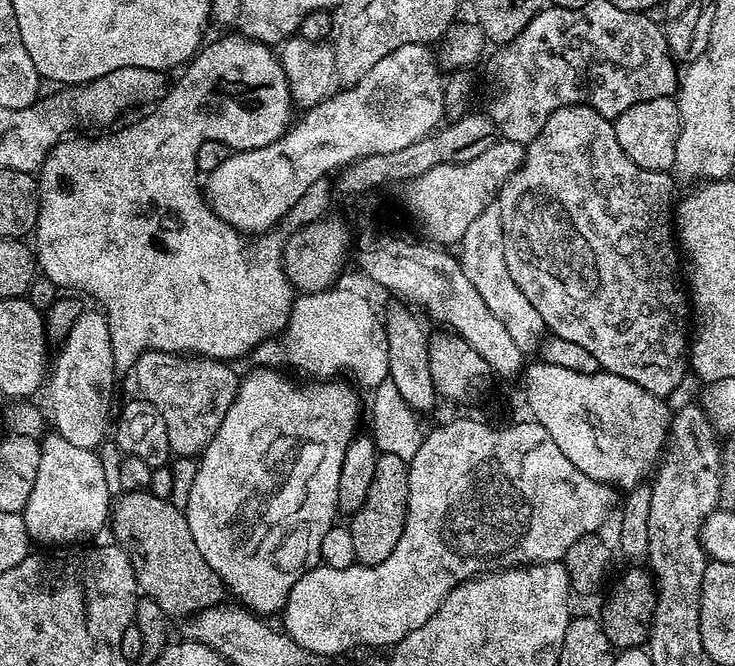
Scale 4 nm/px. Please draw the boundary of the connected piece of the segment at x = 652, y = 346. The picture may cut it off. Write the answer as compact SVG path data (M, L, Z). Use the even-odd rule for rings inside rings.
M570 105L566 108L556 109L545 120L545 125L538 135L526 145L524 160L520 164L520 169L505 182L503 188L498 193L498 203L500 205L500 213L502 214L502 230L504 231L504 242L508 245L508 269L514 278L514 282L518 282L518 286L522 290L522 294L526 294L526 298L534 306L534 310L538 310L538 314L542 318L545 329L553 337L560 337L569 342L576 342L583 349L588 350L590 354L594 354L599 367L605 372L613 372L622 378L630 378L630 382L638 382L638 386L642 386L642 390L650 390L650 394L661 398L667 398L676 387L684 380L684 368L686 372L686 353L690 348L690 300L686 295L685 285L682 283L682 260L678 255L678 244L674 239L674 199L672 200L672 180L673 177L668 172L647 172L642 166L638 166L632 161L622 150L622 146L618 146L618 138L616 137L616 125L611 119L603 117L602 114L595 112L594 109L586 105Z

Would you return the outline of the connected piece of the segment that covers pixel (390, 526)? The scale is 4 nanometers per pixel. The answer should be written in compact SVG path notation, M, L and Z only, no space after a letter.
M381 451L376 457L374 478L370 490L366 490L366 502L354 513L351 513L350 538L354 538L354 554L357 564L377 564L386 562L402 538L404 519L408 513L408 460L395 456L392 452Z

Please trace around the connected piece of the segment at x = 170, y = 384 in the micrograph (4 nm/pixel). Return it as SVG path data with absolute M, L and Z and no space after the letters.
M149 350L137 357L134 365L139 395L149 400L166 422L171 455L199 457L214 438L226 410L230 408L240 387L241 377L231 363L222 360L189 358L175 352Z

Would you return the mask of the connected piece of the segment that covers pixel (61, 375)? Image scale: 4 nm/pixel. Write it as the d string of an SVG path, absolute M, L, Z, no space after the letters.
M81 311L80 317L70 326L68 336L59 345L60 353L55 353L54 363L50 368L50 375L46 380L46 393L48 392L48 404L50 409L50 424L54 427L55 435L66 438L70 446L75 448L99 449L99 444L103 442L104 435L110 432L110 416L108 411L112 408L112 383L116 380L118 369L114 362L112 353L112 339L110 338L110 326L108 317L103 311L96 312Z

